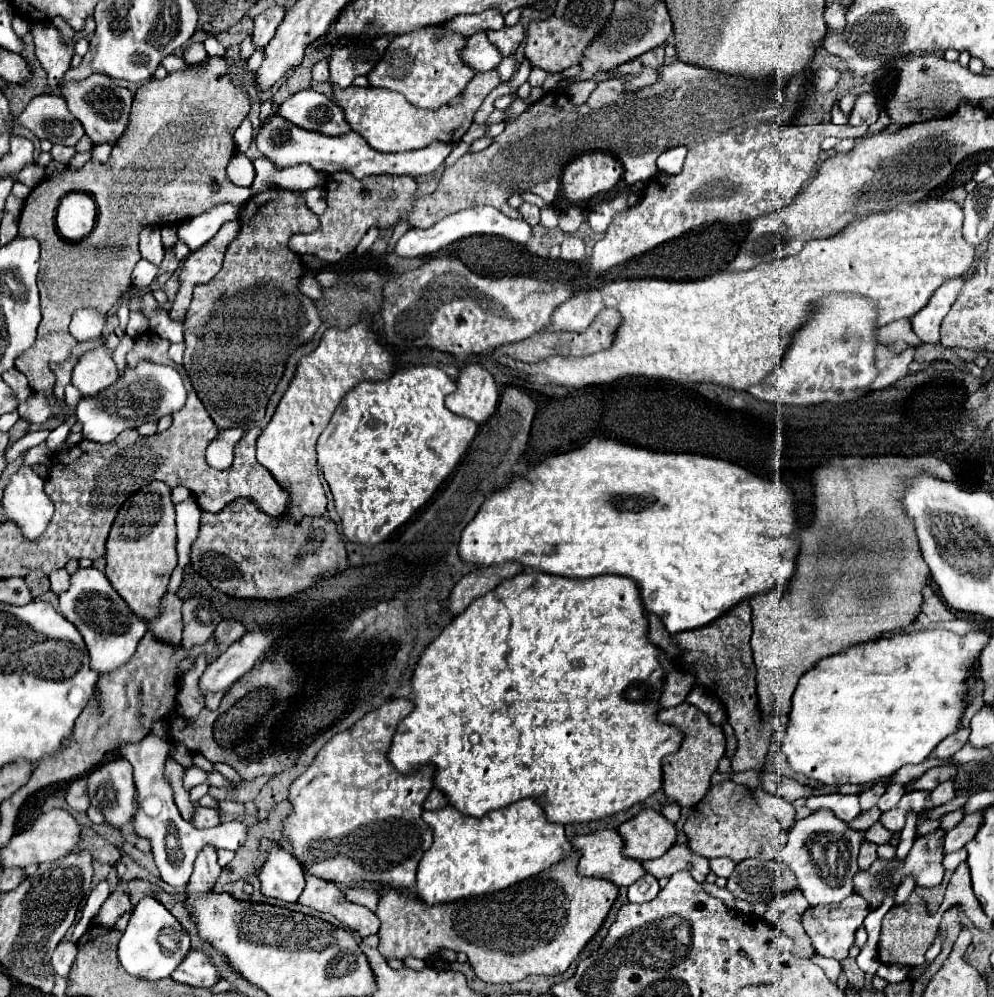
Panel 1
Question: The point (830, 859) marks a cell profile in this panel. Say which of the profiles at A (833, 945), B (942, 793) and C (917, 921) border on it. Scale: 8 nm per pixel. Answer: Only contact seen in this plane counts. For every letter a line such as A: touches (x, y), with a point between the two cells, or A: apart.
A: touches (846, 897)
B: apart
C: apart

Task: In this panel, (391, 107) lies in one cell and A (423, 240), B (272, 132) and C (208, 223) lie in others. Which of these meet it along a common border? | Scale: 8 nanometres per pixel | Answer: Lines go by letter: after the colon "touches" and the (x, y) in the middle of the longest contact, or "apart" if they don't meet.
A: apart
B: touches (398, 151)
C: apart

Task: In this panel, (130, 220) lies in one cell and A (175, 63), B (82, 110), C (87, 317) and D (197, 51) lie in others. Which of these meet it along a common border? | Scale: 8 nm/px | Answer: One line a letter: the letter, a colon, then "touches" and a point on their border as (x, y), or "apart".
A: touches (180, 70)
B: touches (128, 122)
C: touches (72, 315)
D: touches (201, 62)

